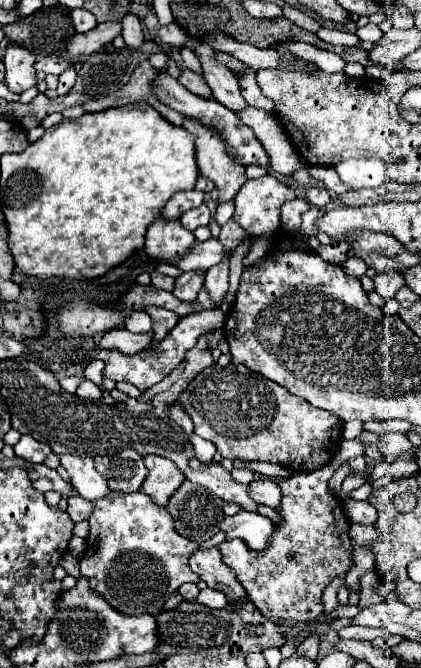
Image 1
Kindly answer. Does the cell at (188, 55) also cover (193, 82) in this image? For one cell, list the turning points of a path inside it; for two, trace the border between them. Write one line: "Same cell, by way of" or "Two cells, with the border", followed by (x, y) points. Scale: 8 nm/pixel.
Two cells, with the border (181, 63), (183, 63), (184, 66), (188, 67), (188, 69), (194, 71), (196, 75), (204, 77)

